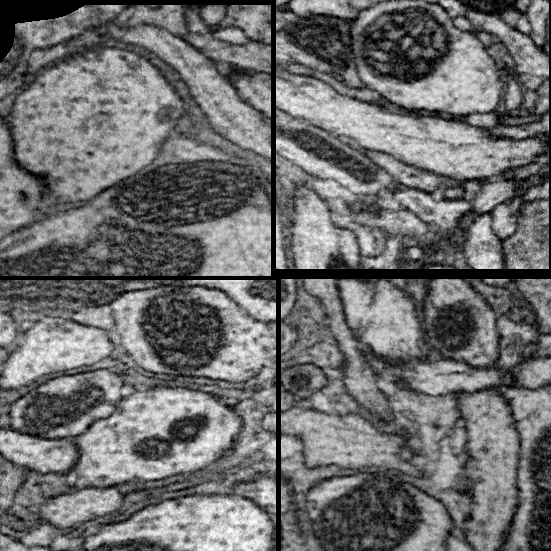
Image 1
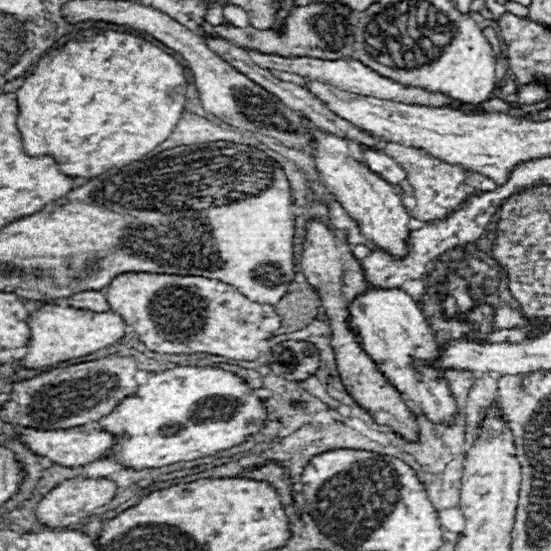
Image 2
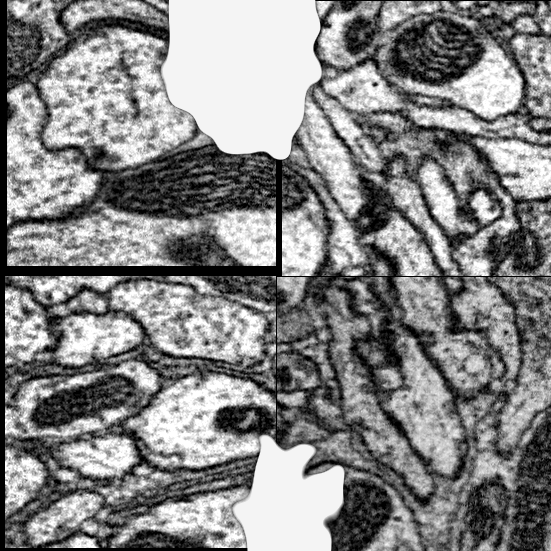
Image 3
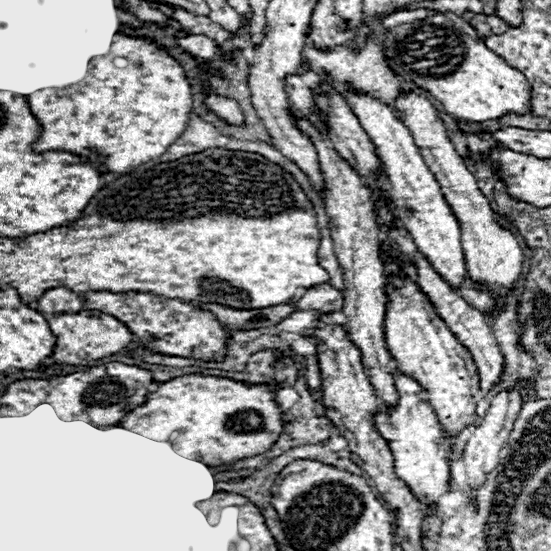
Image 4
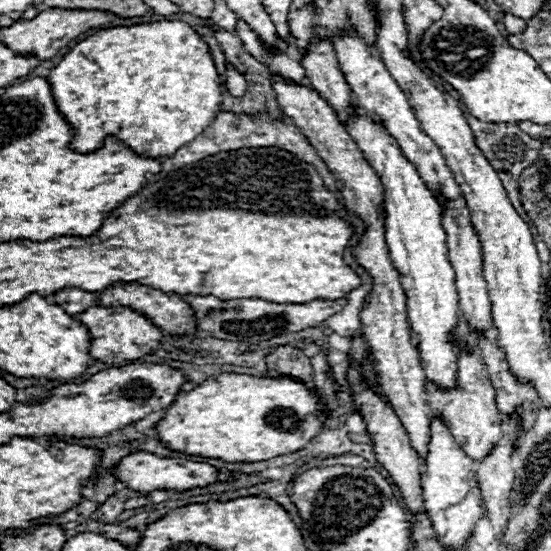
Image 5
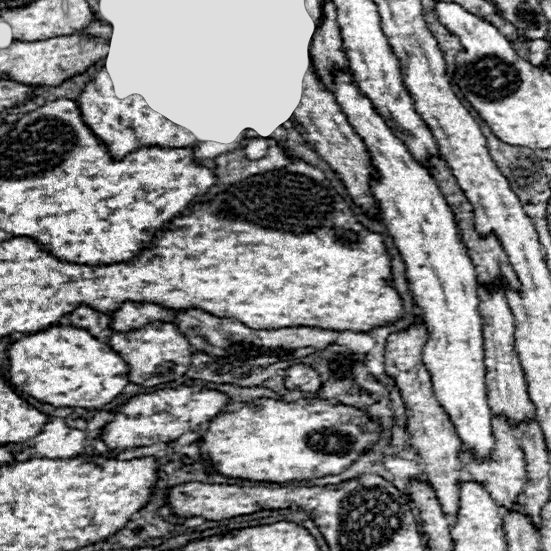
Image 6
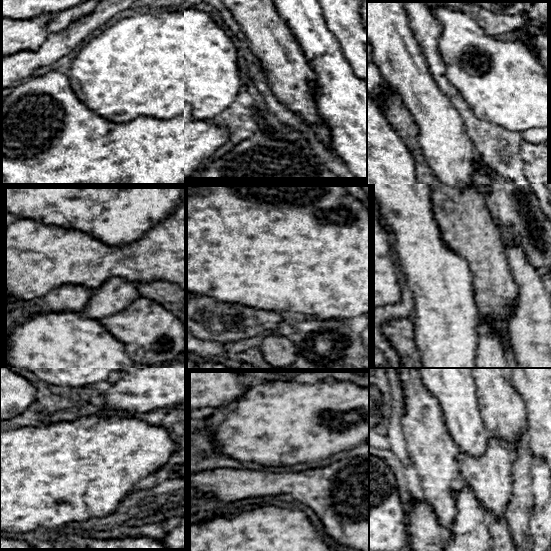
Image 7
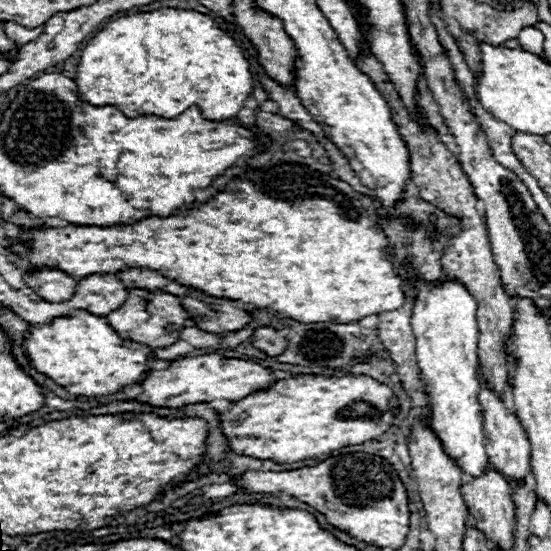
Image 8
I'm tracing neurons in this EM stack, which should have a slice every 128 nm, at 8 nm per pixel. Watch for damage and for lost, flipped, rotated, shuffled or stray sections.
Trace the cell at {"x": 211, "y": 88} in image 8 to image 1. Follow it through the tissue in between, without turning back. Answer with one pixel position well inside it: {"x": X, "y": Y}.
{"x": 95, "y": 120}

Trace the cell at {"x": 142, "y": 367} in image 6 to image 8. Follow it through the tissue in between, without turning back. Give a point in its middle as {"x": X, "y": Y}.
{"x": 157, "y": 319}

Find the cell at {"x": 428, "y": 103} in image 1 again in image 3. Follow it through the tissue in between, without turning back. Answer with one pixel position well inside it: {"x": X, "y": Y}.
{"x": 493, "y": 86}

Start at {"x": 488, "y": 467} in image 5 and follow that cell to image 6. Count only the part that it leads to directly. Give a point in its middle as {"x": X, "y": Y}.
{"x": 523, "y": 542}

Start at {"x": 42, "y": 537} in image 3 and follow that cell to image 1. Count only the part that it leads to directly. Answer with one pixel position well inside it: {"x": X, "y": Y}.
{"x": 68, "y": 511}

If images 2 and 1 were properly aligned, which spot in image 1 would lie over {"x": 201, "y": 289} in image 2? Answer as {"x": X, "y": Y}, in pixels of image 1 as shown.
{"x": 202, "y": 306}

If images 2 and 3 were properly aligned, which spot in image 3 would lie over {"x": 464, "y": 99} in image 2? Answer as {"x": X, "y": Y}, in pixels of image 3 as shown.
{"x": 476, "y": 120}

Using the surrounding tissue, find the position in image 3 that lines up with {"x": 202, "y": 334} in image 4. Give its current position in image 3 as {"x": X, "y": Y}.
{"x": 224, "y": 330}

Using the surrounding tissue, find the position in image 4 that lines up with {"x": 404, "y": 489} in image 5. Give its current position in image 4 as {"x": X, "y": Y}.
{"x": 385, "y": 490}

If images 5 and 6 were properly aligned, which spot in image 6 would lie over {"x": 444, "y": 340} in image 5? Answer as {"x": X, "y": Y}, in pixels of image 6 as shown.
{"x": 464, "y": 364}

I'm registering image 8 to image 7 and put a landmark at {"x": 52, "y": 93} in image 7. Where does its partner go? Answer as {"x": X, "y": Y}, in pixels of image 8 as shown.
{"x": 50, "y": 94}

